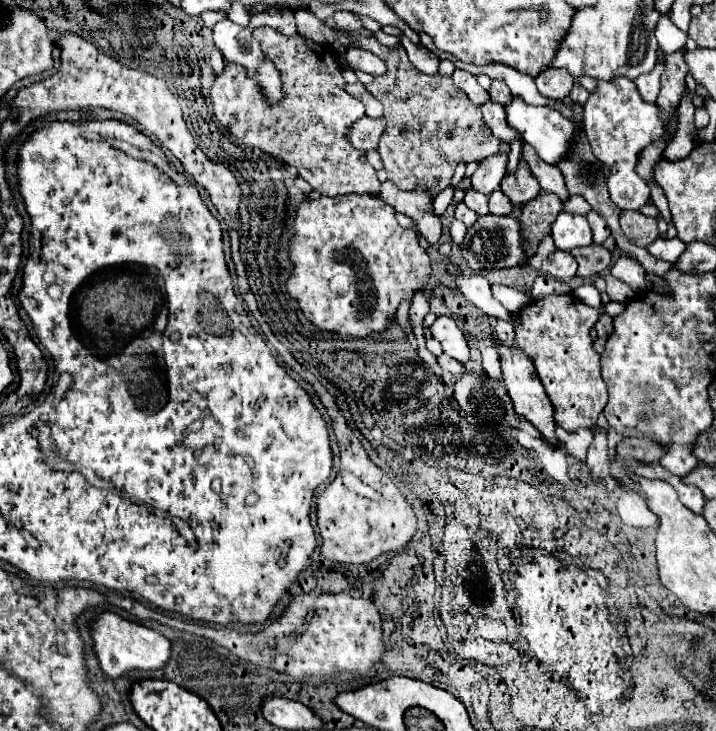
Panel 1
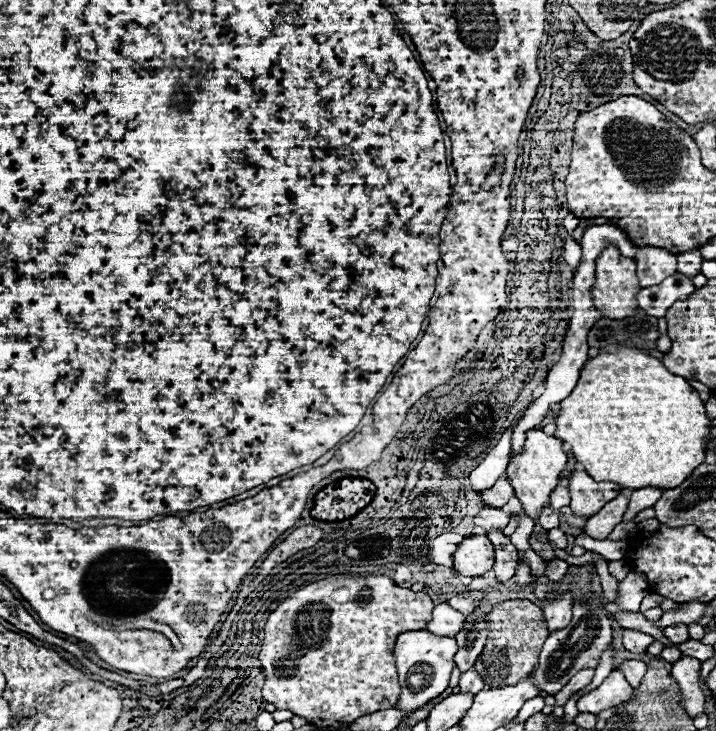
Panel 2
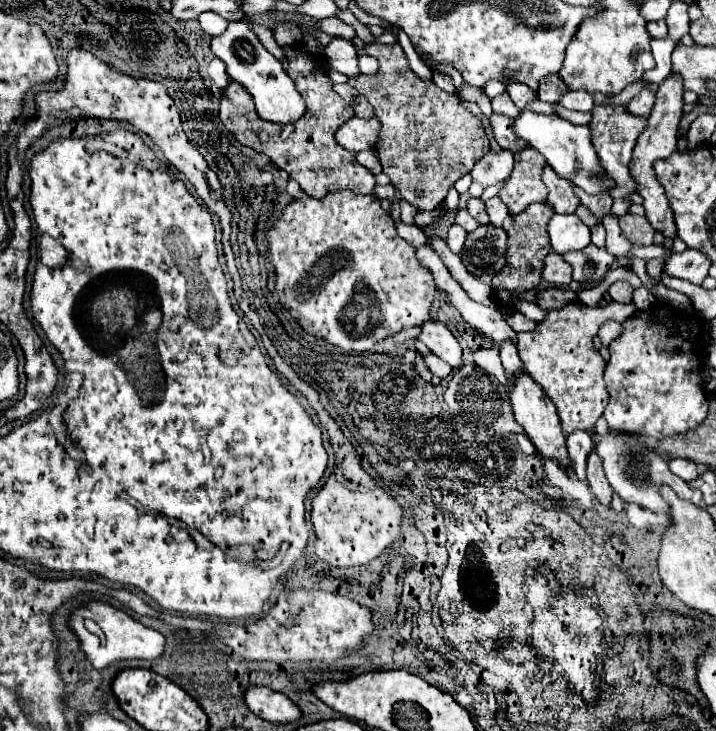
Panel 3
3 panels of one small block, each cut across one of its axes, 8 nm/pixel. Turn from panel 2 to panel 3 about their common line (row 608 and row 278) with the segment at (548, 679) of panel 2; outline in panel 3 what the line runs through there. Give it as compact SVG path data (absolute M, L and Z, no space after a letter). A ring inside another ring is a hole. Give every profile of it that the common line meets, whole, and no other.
M592 244L586 246L584 250L562 254L562 258L572 266L574 282L580 282L580 284L602 282L614 264L612 254L608 254L604 248L596 248Z

